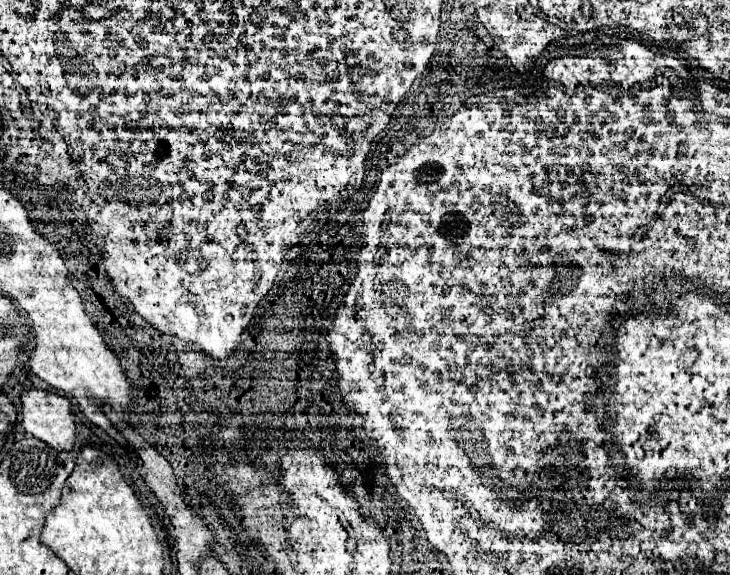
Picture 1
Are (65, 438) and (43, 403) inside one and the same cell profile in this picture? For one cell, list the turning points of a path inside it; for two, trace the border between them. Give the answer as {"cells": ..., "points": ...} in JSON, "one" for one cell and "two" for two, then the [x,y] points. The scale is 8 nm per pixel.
{"cells":"one","points":[[49,422]]}

